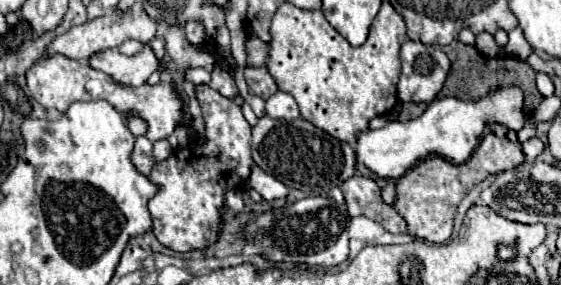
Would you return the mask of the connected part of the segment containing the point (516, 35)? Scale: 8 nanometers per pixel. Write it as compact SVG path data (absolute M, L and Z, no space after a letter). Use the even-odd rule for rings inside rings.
M520 27L512 29L512 31L508 33L508 37L510 37L510 41L508 41L508 45L506 45L506 55L524 61L524 59L532 53L532 47L530 47L530 43L526 41L522 29L520 29Z

